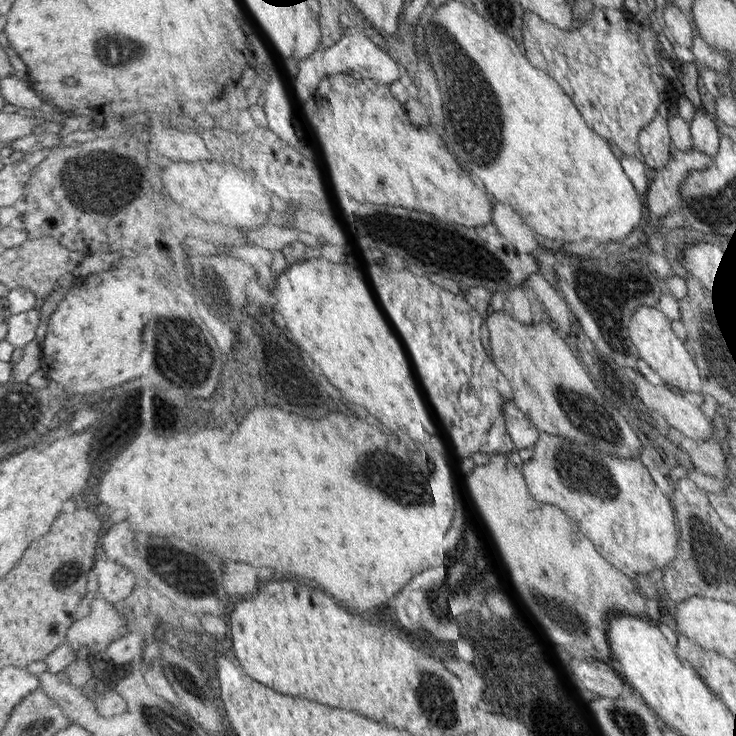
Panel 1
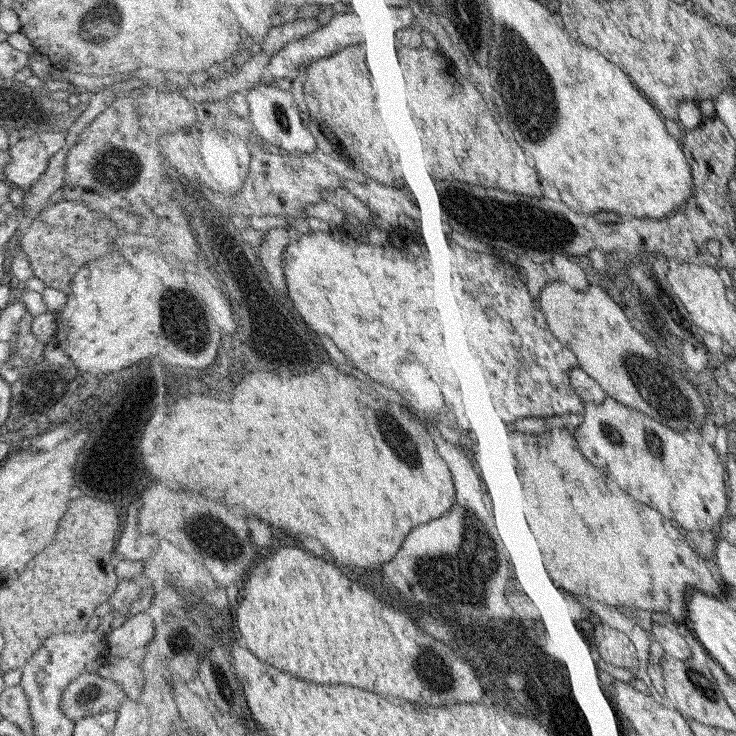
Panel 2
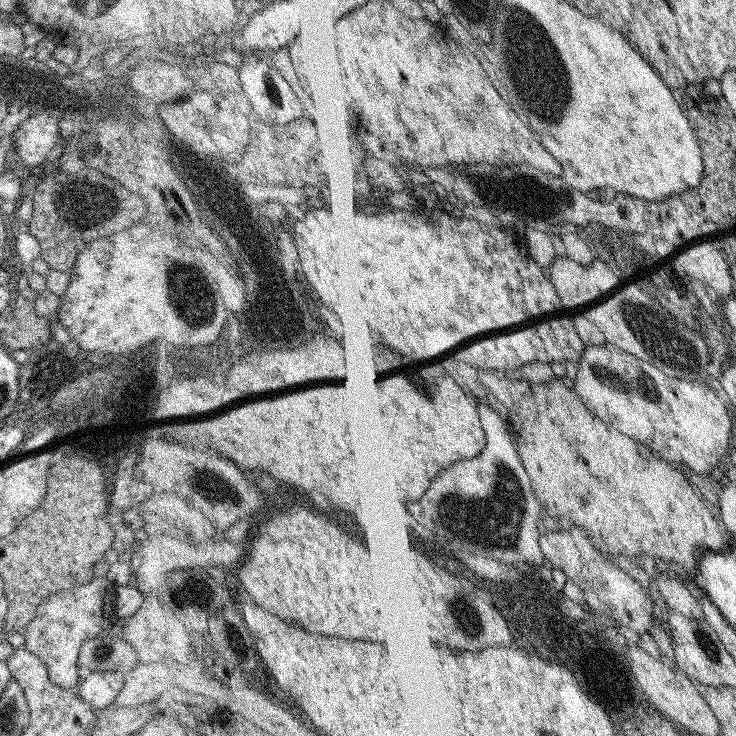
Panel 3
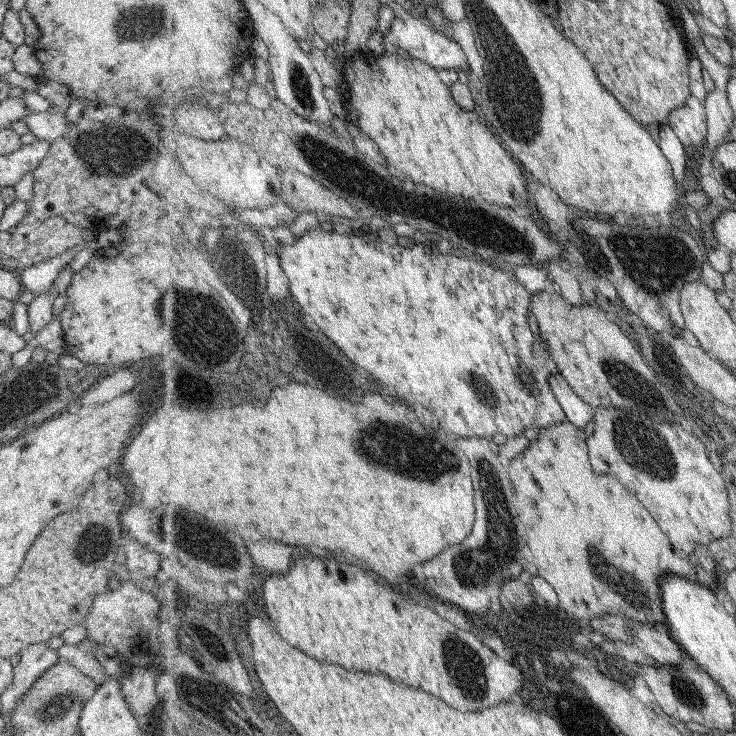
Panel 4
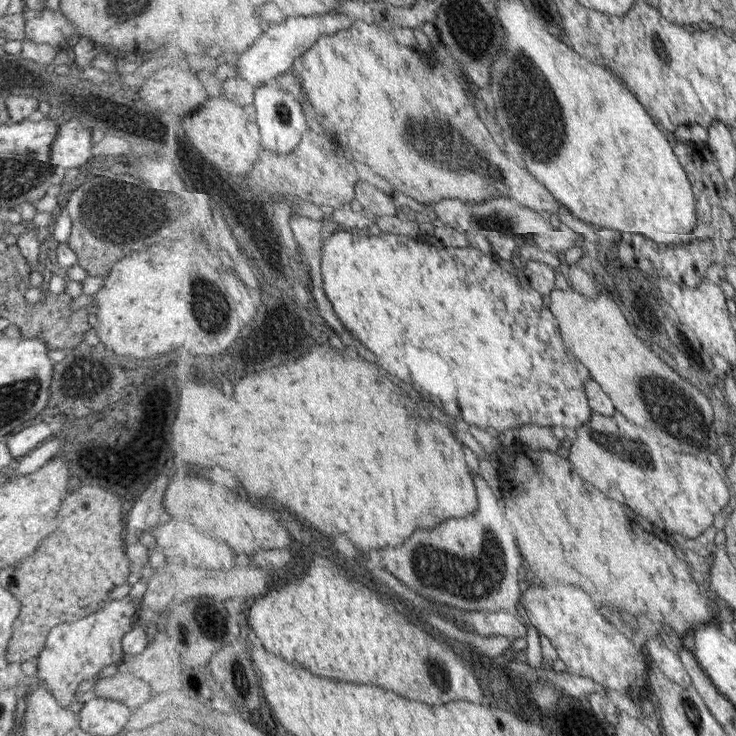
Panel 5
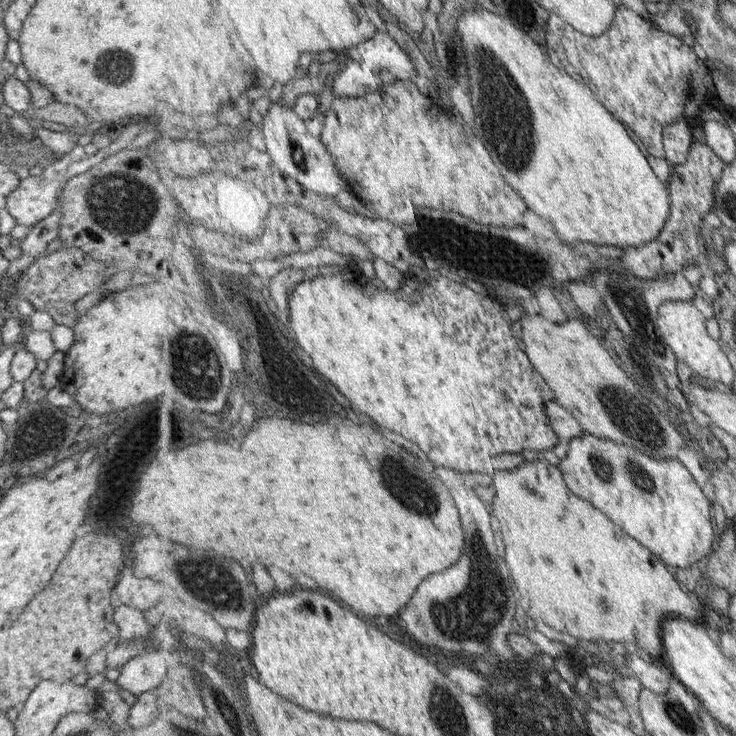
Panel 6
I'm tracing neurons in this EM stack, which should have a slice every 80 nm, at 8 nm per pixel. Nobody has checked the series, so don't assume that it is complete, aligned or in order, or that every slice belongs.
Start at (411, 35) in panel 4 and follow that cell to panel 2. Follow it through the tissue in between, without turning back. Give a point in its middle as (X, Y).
(346, 30)

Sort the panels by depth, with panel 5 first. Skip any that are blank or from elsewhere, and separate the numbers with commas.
5, 3, 2, 6, 1, 4

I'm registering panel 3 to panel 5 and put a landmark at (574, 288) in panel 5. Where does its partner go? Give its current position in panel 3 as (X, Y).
(570, 252)

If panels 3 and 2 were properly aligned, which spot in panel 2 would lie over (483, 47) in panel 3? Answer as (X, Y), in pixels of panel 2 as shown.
(480, 74)

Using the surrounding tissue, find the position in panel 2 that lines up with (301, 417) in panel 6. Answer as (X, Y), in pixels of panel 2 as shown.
(299, 374)

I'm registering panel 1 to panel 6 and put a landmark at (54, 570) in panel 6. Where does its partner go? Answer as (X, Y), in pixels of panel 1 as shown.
(30, 551)

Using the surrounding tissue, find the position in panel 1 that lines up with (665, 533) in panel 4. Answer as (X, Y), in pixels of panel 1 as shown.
(609, 564)

